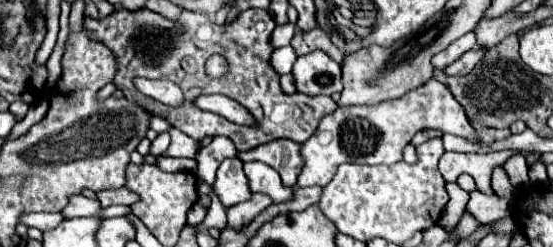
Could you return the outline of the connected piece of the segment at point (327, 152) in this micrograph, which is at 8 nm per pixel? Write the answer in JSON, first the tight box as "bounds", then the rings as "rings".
{"bounds":[299,79,479,187],"rings":[[[429,79],[415,91],[405,93],[395,101],[383,101],[371,107],[339,107],[335,113],[321,119],[317,133],[303,143],[301,155],[305,159],[299,175],[299,187],[319,185],[325,187],[339,165],[363,163],[363,165],[391,165],[403,161],[403,149],[417,131],[441,129],[451,135],[459,135],[471,141],[479,141],[475,129],[469,125],[463,107],[455,101],[451,91],[437,79]]]}

